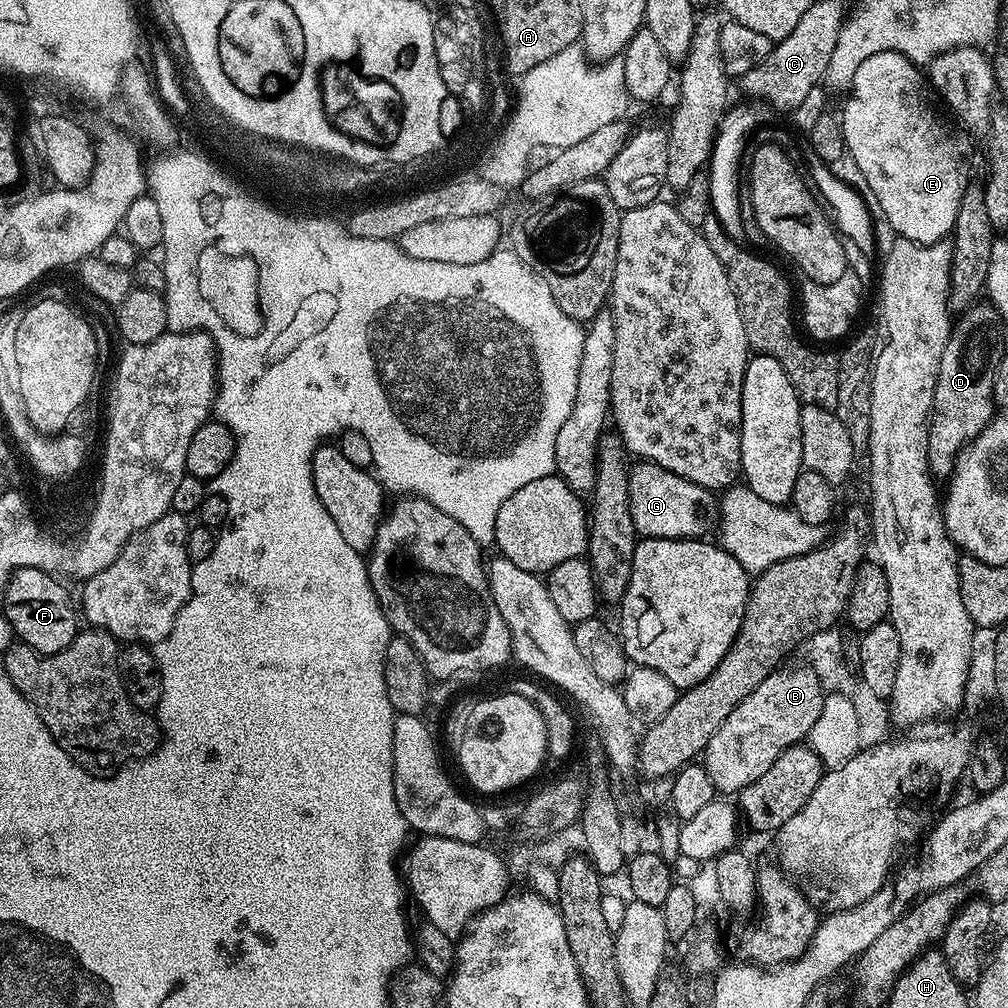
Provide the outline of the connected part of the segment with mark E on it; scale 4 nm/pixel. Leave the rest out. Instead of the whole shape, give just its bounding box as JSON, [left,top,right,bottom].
[839,52,970,244]

